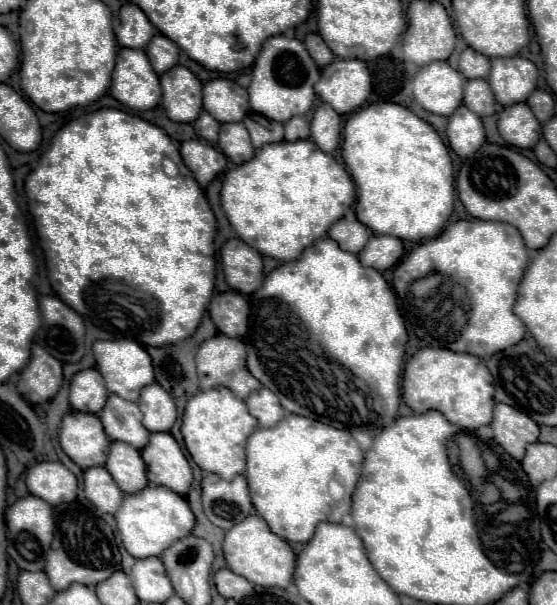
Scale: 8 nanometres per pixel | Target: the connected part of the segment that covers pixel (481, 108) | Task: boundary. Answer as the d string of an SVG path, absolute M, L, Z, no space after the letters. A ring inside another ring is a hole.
M472 79L466 83L464 105L480 117L492 115L496 111L496 101L490 93L490 85L486 79Z

